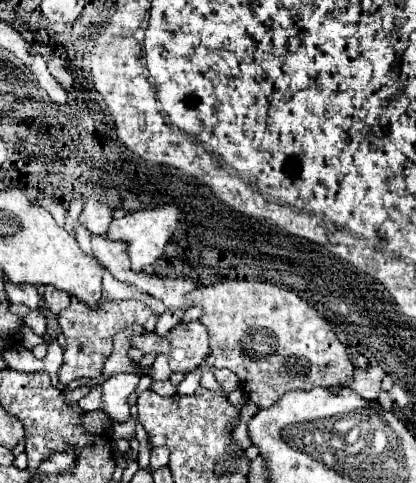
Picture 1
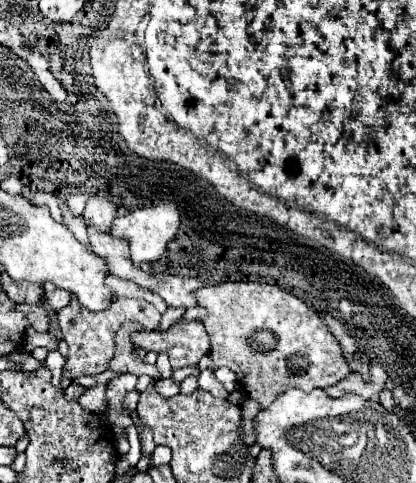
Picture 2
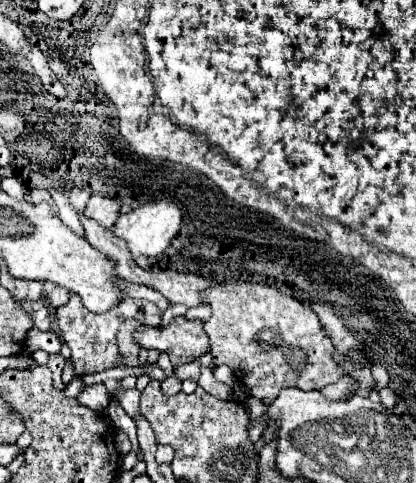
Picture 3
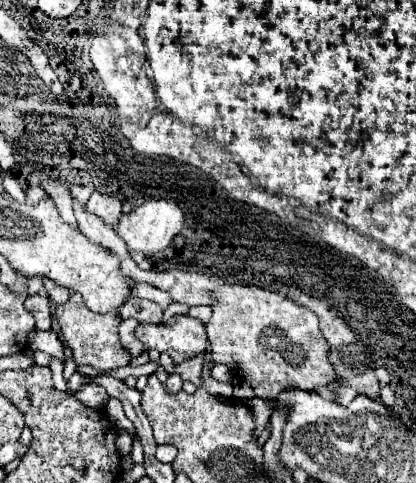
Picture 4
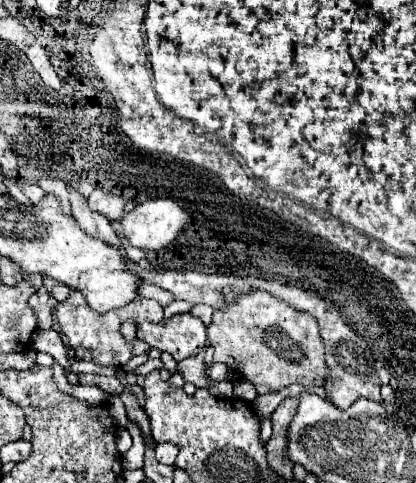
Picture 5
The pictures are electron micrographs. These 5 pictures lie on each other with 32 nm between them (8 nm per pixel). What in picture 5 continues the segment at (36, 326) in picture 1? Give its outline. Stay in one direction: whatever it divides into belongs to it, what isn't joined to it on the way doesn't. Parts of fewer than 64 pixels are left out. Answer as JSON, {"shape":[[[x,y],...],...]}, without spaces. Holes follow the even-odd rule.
{"shape":[[[36,292],[30,298],[30,306],[38,316],[38,328],[50,328],[52,326],[52,298],[50,298],[50,294]]]}

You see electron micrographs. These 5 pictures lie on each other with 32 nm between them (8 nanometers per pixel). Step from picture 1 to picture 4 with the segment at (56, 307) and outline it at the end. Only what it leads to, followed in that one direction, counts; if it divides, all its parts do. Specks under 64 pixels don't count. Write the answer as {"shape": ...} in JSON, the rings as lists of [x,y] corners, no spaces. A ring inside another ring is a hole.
{"shape":[[[44,278],[44,288],[46,288],[48,296],[50,296],[56,304],[64,304],[64,300],[68,300],[68,296],[70,296],[70,290],[68,290],[68,288],[58,286],[58,284],[54,284],[54,282],[48,280],[48,278]]]}

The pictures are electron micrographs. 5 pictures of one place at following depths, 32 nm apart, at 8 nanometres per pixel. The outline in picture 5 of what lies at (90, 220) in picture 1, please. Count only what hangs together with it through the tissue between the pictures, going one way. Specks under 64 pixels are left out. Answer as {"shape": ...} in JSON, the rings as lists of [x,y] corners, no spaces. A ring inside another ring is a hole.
{"shape":[[[94,190],[90,194],[90,208],[104,212],[110,220],[120,220],[124,216],[124,198],[108,194],[108,192]]]}

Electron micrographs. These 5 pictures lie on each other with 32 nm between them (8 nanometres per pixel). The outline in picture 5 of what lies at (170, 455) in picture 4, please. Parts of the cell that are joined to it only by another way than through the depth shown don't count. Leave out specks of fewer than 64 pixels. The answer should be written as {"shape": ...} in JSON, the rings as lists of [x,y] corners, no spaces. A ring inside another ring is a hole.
{"shape":[[[160,442],[158,446],[156,446],[156,460],[160,462],[160,464],[174,464],[174,460],[176,460],[176,456],[178,456],[178,446],[176,444],[172,444],[172,442]]]}

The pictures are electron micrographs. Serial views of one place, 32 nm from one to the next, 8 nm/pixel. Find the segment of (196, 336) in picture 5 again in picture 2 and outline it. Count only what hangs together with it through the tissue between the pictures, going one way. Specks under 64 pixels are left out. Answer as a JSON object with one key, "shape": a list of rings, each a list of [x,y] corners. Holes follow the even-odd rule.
{"shape":[[[186,322],[170,326],[166,332],[158,330],[140,330],[132,334],[132,342],[146,352],[166,352],[170,356],[172,370],[198,364],[204,354],[208,354],[208,334],[202,322]]]}

